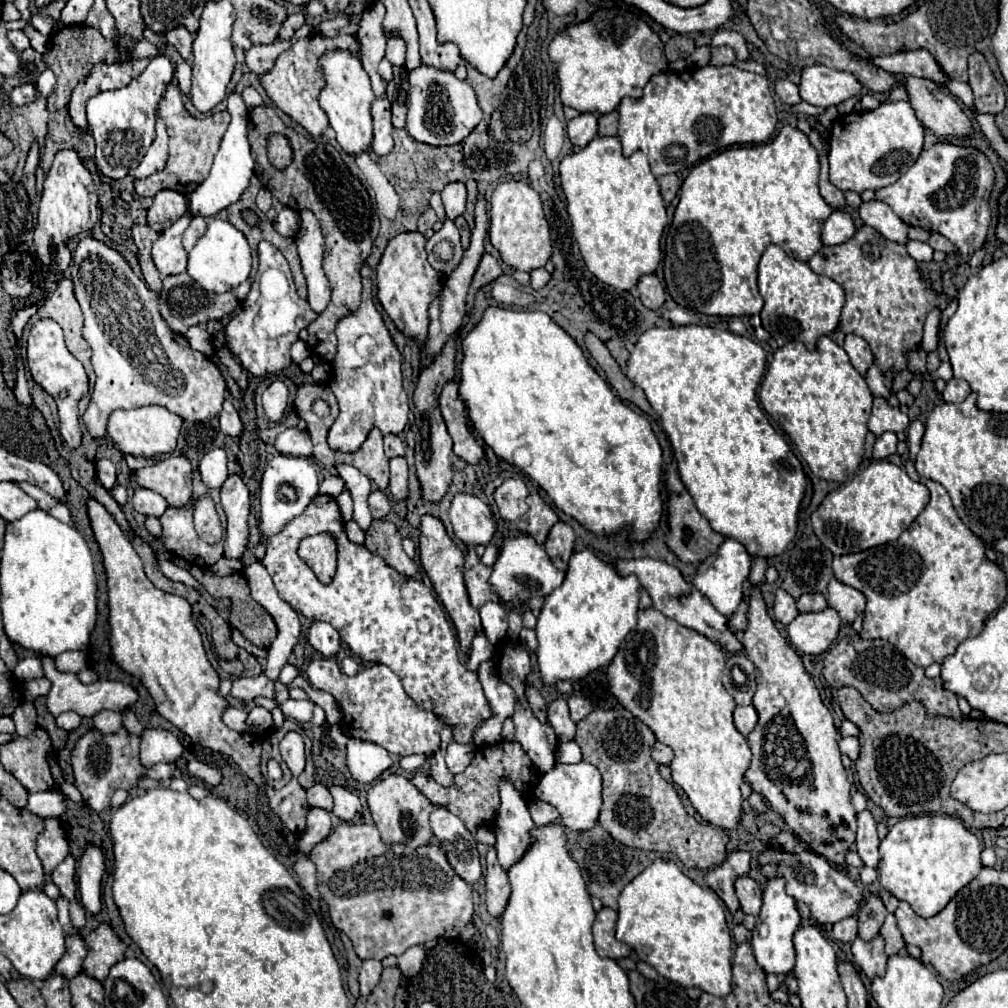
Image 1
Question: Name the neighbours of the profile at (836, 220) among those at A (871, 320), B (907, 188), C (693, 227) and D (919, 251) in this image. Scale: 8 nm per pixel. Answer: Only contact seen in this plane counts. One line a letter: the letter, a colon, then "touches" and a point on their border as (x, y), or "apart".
A: touches (842, 242)
B: apart
C: touches (822, 228)
D: apart

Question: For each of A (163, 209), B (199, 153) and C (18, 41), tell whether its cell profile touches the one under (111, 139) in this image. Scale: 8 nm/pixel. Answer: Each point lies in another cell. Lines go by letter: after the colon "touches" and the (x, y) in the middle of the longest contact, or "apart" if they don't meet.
A: apart
B: touches (160, 100)
C: apart

